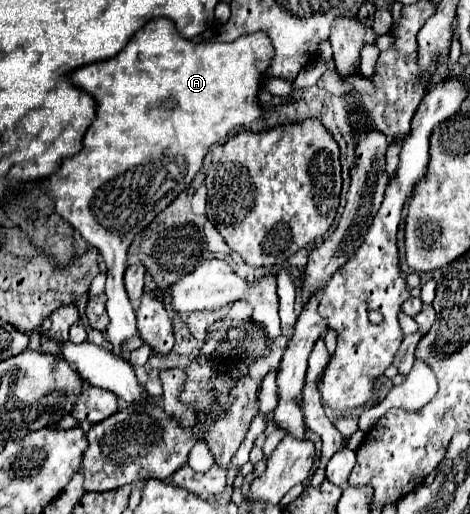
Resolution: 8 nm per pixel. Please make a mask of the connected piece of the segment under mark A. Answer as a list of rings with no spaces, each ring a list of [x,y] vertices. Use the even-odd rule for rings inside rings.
[[[156,18],[148,22],[112,60],[88,64],[70,76],[74,86],[96,98],[96,118],[84,136],[82,152],[64,160],[56,174],[42,180],[42,186],[46,186],[46,194],[56,202],[56,212],[70,222],[90,246],[100,250],[100,256],[104,256],[106,310],[110,316],[106,336],[114,344],[114,356],[128,358],[122,350],[122,342],[136,334],[136,314],[122,280],[126,270],[126,250],[132,238],[142,232],[182,190],[186,190],[202,168],[202,160],[212,144],[224,140],[232,128],[248,126],[260,116],[262,108],[258,94],[264,86],[272,58],[274,48],[264,32],[240,36],[230,44],[194,44],[176,32],[172,20]]]

